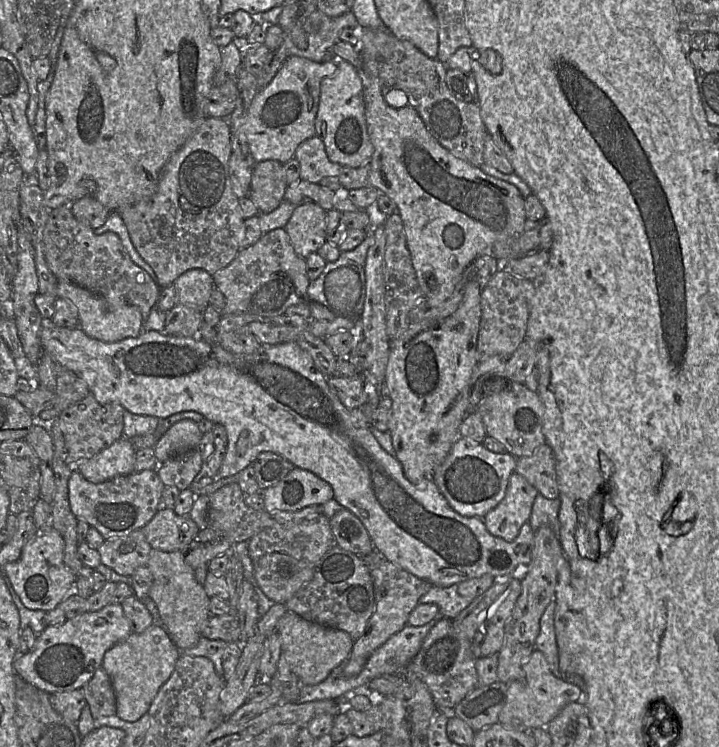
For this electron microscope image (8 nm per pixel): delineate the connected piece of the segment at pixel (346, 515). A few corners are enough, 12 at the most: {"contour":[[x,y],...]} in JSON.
{"contour":[[346,508],[330,520],[335,543],[366,557],[375,548]]}

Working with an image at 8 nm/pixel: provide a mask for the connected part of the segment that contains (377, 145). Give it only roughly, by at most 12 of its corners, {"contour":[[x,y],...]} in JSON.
{"contour":[[361,56],[369,186],[428,303],[524,231],[515,185],[454,156]]}

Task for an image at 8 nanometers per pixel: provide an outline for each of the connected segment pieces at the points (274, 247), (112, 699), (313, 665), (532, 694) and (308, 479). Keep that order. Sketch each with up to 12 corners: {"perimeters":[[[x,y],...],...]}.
{"perimeters":[[[284,228],[217,271],[222,316],[275,317],[306,302],[304,258]],[[103,667],[82,687],[94,719],[116,715]],[[287,610],[281,653],[304,685],[324,681],[354,640]],[[537,649],[508,683],[499,724],[547,728],[580,687]],[[294,467],[263,492],[265,510],[322,506],[333,488]]]}

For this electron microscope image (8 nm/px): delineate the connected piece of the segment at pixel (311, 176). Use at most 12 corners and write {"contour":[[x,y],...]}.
{"contour":[[315,135],[297,147],[300,180],[338,177],[343,167],[329,160]]}

